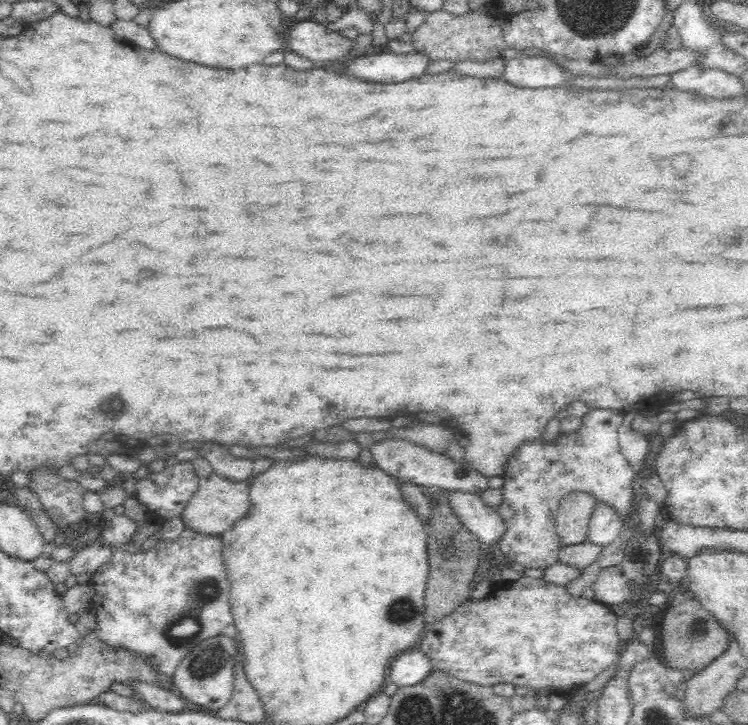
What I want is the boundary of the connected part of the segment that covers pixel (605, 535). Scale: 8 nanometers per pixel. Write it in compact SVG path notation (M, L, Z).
M596 502L589 520L587 540L605 547L619 537L622 528L620 517L612 507Z

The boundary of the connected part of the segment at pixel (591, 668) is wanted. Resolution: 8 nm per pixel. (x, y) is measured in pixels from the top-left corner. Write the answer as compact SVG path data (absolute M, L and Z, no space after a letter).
M517 575L508 580L506 588L490 590L480 600L469 599L440 621L428 625L416 649L431 660L436 671L466 683L486 687L512 684L531 693L567 696L621 661L616 624L617 617L610 605L583 598L567 585L554 584L547 578Z

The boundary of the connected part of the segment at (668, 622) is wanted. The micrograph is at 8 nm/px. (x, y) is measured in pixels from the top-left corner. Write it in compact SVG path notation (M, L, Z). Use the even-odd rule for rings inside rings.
M686 595L681 601L664 610L660 616L660 619L654 621L657 636L656 654L667 668L680 672L680 684L690 682L694 676L706 670L719 656L727 652L730 641L725 631L694 596Z

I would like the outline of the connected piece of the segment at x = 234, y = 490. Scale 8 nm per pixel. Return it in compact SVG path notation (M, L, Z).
M212 472L207 479L202 480L198 490L183 510L182 519L185 526L209 535L220 535L222 531L247 515L251 507L250 487L249 480L234 480Z

